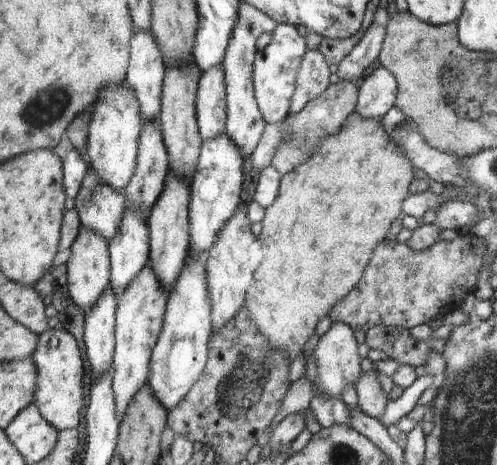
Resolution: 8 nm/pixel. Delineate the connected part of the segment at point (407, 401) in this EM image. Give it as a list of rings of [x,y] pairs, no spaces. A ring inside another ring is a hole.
[[[422,375],[408,387],[404,392],[393,401],[388,401],[386,411],[379,416],[379,421],[387,428],[388,426],[396,426],[399,420],[402,420],[416,405],[418,399],[422,396],[422,392],[430,386],[435,386],[437,380],[430,375]]]

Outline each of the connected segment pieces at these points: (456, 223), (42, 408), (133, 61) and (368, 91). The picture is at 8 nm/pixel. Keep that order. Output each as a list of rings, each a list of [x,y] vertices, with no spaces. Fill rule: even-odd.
[[[456,198],[440,204],[436,209],[434,223],[440,230],[459,230],[462,226],[474,226],[478,221],[478,208],[473,202],[458,201]]]
[[[56,325],[51,331],[39,335],[38,346],[31,356],[40,364],[40,400],[35,400],[40,414],[60,431],[73,429],[80,424],[80,410],[84,400],[84,363],[78,350],[77,340]]]
[[[151,31],[134,34],[124,82],[136,91],[145,122],[156,120],[161,113],[165,67],[162,53]]]
[[[381,66],[364,78],[363,84],[359,87],[358,106],[355,112],[364,118],[380,120],[395,106],[396,99],[395,76]]]

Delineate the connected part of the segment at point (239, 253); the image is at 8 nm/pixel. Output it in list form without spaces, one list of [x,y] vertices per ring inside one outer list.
[[[246,206],[236,207],[235,214],[227,220],[226,226],[219,232],[214,247],[207,252],[206,284],[211,302],[211,325],[214,332],[219,331],[240,307],[246,306],[250,295],[250,286],[255,278],[255,272],[263,262],[263,247],[250,232],[250,220],[246,218]]]

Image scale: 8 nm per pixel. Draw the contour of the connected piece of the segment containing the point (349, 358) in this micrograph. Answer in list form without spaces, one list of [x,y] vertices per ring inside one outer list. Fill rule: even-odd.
[[[334,321],[330,328],[324,334],[318,336],[317,339],[317,347],[312,354],[318,371],[317,385],[319,389],[326,391],[330,396],[340,398],[340,392],[344,390],[344,386],[355,385],[355,382],[362,376],[354,332],[352,332],[350,325]]]

